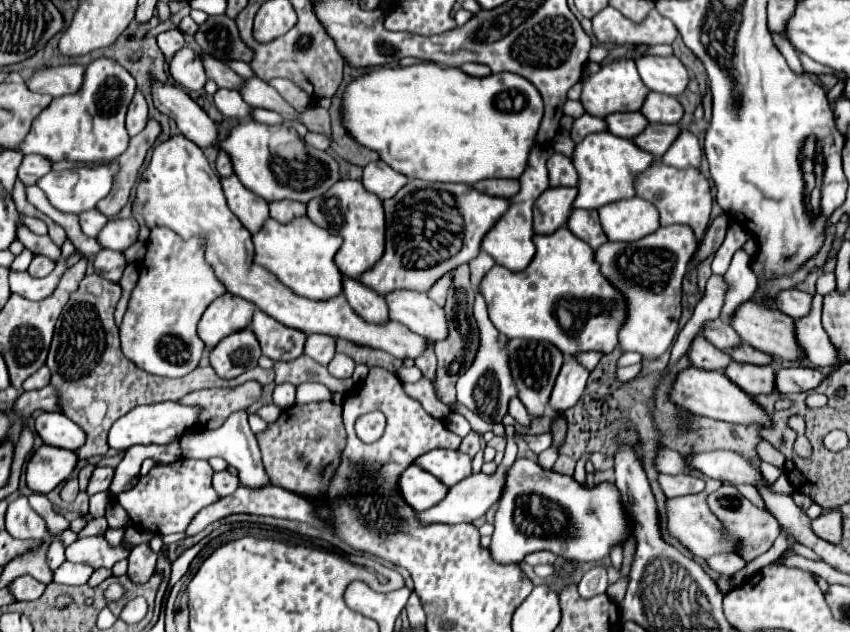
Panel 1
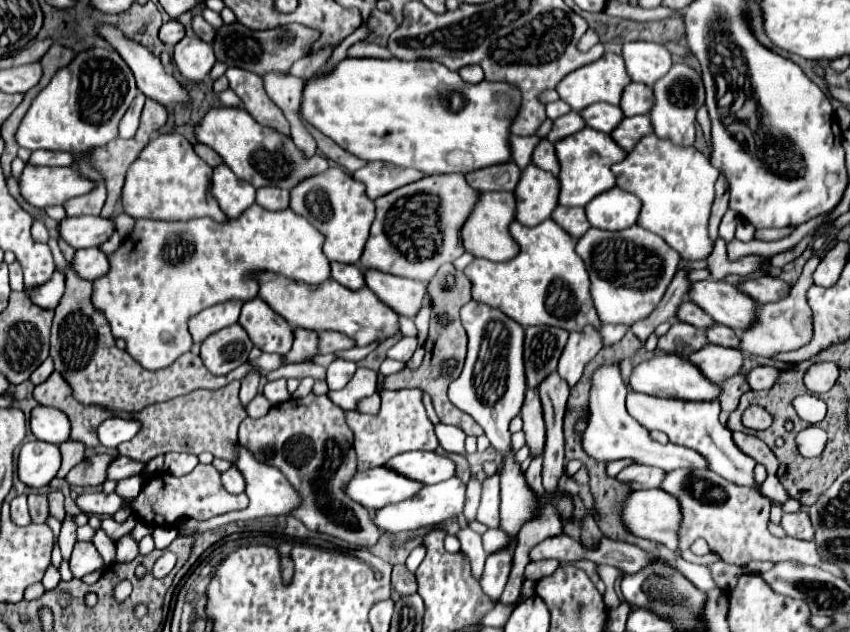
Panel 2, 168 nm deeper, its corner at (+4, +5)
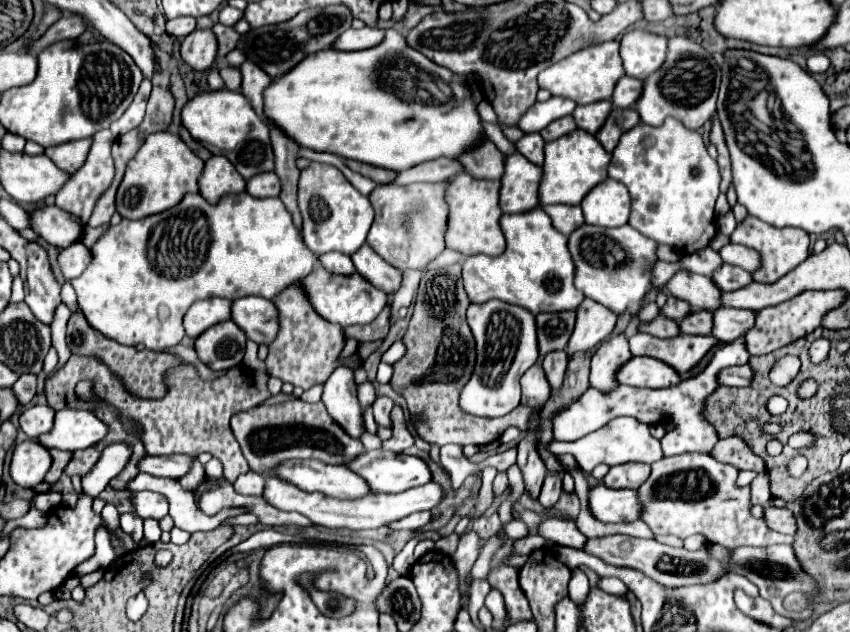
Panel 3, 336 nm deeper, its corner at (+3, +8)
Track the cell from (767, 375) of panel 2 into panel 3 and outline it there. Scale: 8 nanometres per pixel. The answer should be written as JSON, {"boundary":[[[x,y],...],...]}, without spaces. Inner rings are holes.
{"boundary":[[[748,364],[744,366],[730,366],[718,372],[716,376],[720,386],[746,386],[752,382],[752,370]]]}

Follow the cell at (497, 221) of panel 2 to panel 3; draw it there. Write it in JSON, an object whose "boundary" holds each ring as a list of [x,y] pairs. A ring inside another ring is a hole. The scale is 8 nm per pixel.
{"boundary":[[[458,174],[450,180],[448,192],[444,200],[448,204],[448,228],[446,228],[446,248],[456,250],[464,256],[472,254],[502,254],[506,248],[504,234],[500,230],[500,216],[502,210],[498,206],[498,190],[500,182],[496,180],[476,180],[468,174]]]}

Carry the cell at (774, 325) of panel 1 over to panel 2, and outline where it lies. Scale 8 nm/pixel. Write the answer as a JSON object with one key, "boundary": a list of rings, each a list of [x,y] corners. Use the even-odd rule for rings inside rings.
{"boundary":[[[697,281],[691,285],[689,297],[697,303],[715,323],[727,325],[733,331],[747,331],[757,319],[757,303],[743,295],[743,291],[723,283],[723,281]]]}

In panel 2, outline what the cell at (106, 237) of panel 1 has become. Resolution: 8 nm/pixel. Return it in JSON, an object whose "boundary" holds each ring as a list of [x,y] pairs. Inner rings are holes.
{"boundary":[[[67,217],[59,223],[59,235],[75,249],[99,247],[115,231],[115,223],[105,217]]]}

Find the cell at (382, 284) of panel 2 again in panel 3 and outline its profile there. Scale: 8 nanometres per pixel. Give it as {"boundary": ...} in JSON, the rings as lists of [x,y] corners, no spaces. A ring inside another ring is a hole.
{"boundary":[[[364,244],[358,252],[352,254],[352,262],[356,266],[356,272],[360,272],[368,282],[384,290],[386,294],[394,294],[400,288],[400,270],[396,270],[384,258],[380,258],[372,248],[368,248],[368,244]]]}

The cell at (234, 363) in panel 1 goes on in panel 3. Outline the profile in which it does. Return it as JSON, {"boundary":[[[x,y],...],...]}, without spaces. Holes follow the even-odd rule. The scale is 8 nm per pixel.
{"boundary":[[[224,320],[200,334],[196,338],[194,350],[208,368],[228,370],[242,362],[244,344],[246,334],[232,320]]]}

